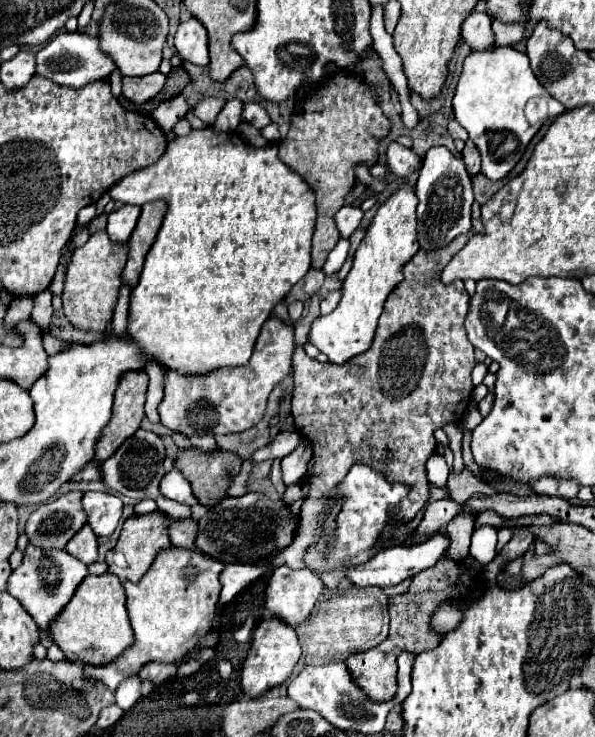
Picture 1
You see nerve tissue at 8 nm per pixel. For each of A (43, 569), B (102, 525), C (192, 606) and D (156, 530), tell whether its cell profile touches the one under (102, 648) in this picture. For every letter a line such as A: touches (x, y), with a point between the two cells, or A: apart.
A: touches (66, 603)
B: apart
C: touches (130, 626)
D: touches (116, 576)

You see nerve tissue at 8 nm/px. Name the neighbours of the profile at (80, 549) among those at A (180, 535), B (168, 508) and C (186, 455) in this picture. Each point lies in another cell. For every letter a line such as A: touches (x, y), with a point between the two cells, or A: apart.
A: apart
B: apart
C: apart

